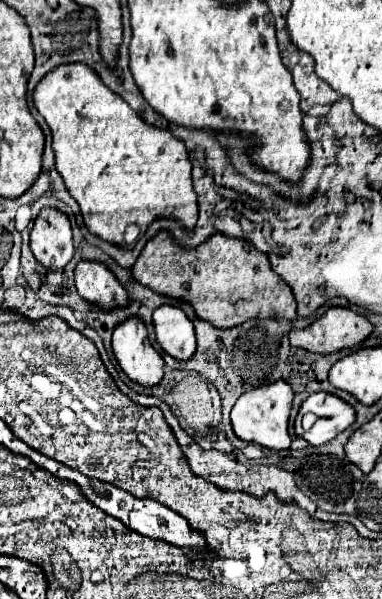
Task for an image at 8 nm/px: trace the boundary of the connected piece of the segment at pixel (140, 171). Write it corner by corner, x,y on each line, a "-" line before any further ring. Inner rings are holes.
65,63
57,69
51,69
49,75
37,83
33,91
33,103
51,129
55,167
63,177
71,197
79,203
83,221
91,233
105,241
127,247
123,231
129,223
137,223
141,231
145,231
155,217
173,215
181,219
187,229
195,227
197,197
191,183
191,161
185,145
169,131
145,123
117,93
103,85
99,75
89,65

